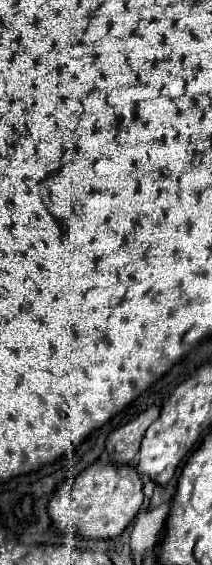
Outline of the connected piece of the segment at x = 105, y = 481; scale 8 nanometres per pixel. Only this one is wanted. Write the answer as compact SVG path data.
M95 461L81 471L75 483L63 485L49 501L49 517L63 533L78 534L89 539L107 539L121 535L133 521L143 503L141 477L133 465Z

